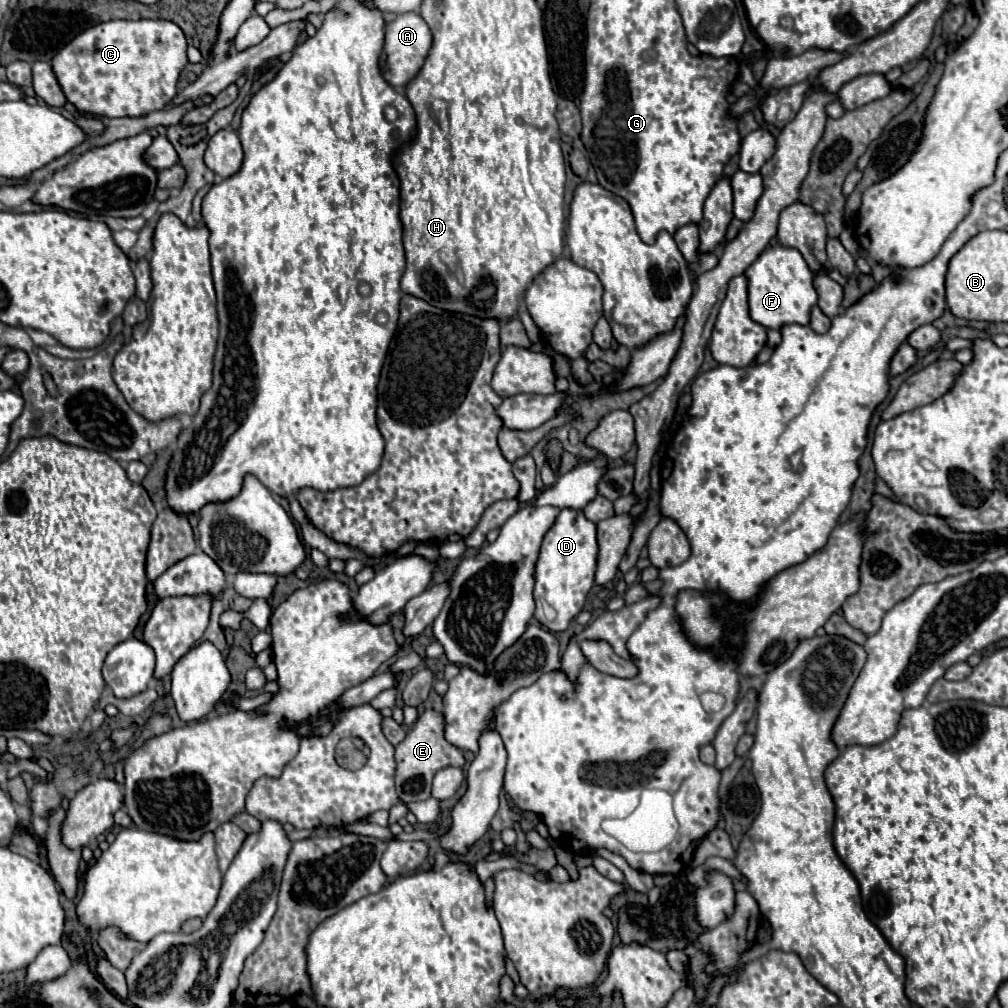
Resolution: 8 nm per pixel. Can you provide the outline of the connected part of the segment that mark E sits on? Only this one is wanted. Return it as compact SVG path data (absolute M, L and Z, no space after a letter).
M426 710L416 720L416 724L408 730L406 738L394 748L394 758L396 758L396 792L404 804L428 800L432 778L438 770L446 766L456 768L464 766L462 752L444 740L444 720L440 720L440 714L434 710Z

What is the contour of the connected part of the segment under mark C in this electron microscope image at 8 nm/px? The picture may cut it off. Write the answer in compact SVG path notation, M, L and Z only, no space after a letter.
M110 20L80 32L50 64L66 100L82 114L146 116L162 110L176 96L178 76L188 64L186 38L168 20Z

